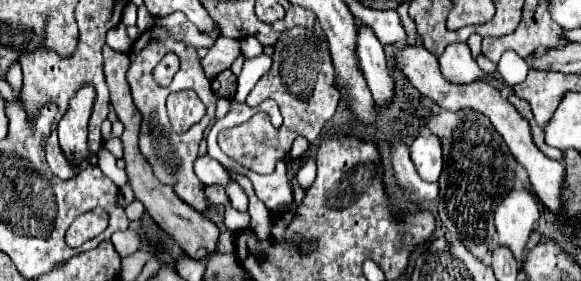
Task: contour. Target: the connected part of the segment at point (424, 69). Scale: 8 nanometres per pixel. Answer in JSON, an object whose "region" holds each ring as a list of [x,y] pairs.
{"region":[[[405,45],[405,47],[397,47],[395,51],[395,65],[401,69],[401,73],[409,79],[409,83],[419,91],[423,93],[425,97],[429,97],[431,101],[435,101],[439,107],[443,109],[449,109],[449,111],[461,111],[461,109],[473,109],[473,111],[479,111],[483,115],[489,117],[489,121],[493,123],[493,127],[499,131],[499,135],[505,139],[509,151],[513,153],[513,157],[517,159],[517,163],[521,167],[527,169],[529,173],[529,181],[531,181],[531,187],[535,191],[535,195],[539,197],[539,201],[549,207],[557,219],[563,219],[561,211],[563,211],[563,199],[561,199],[561,187],[565,183],[565,165],[561,161],[551,161],[549,157],[545,157],[537,145],[533,143],[533,137],[531,137],[531,129],[529,129],[529,123],[519,115],[519,111],[503,97],[503,93],[493,87],[491,83],[487,81],[473,81],[469,85],[455,85],[455,83],[449,83],[443,75],[441,75],[441,69],[439,69],[439,61],[435,55],[431,55],[425,47],[421,45]]]}

